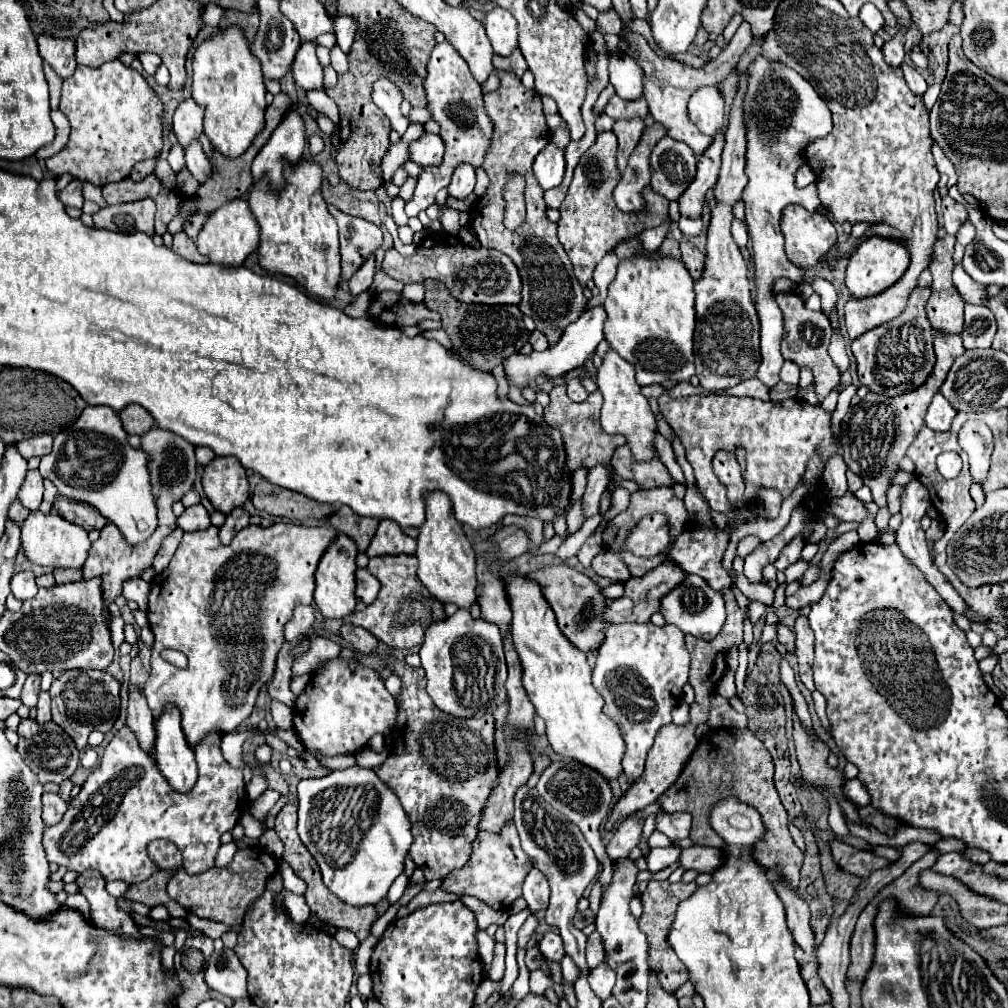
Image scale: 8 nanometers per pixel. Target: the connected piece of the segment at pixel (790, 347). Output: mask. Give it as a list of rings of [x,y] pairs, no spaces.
[[[776,294],[776,302],[784,314],[784,340],[782,340],[782,356],[786,360],[796,362],[798,366],[808,366],[814,374],[816,382],[816,396],[824,400],[828,392],[838,384],[838,368],[828,356],[828,346],[832,338],[832,326],[824,312],[812,312],[804,308],[804,302],[798,294]]]

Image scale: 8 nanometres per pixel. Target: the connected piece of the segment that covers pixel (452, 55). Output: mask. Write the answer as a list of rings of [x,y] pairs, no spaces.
[[[442,42],[442,44],[434,46],[430,62],[428,62],[428,76],[426,76],[424,86],[426,86],[426,96],[428,96],[428,110],[432,112],[432,120],[436,120],[440,124],[440,136],[446,144],[446,154],[444,154],[442,166],[438,166],[438,168],[428,166],[422,172],[422,176],[418,178],[414,198],[410,202],[406,202],[408,218],[418,216],[418,212],[422,212],[430,204],[434,204],[436,192],[440,188],[448,186],[452,172],[458,164],[468,162],[478,168],[484,160],[484,154],[490,146],[490,136],[492,136],[492,122],[484,112],[480,84],[472,78],[468,64],[456,52],[456,48],[450,46],[450,42]]]

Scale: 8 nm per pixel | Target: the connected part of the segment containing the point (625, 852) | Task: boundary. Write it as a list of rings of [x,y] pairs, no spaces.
[[[658,801],[646,806],[644,810],[640,810],[638,814],[632,814],[628,816],[624,822],[618,824],[612,840],[608,842],[606,846],[606,852],[610,856],[610,860],[622,860],[622,858],[628,858],[632,848],[636,848],[642,840],[642,828],[644,828],[644,822],[650,814],[656,814],[663,812],[660,808]]]

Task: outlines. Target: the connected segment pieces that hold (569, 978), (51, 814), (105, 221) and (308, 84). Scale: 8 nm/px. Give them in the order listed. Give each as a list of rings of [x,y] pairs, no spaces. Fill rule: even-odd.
[[[566,954],[564,958],[562,958],[562,972],[564,972],[564,982],[566,984],[570,984],[570,986],[574,986],[576,984],[576,980],[580,978],[580,974],[582,974],[582,970],[580,970],[580,966]]]
[[[42,794],[42,806],[44,806],[44,812],[42,812],[42,820],[46,826],[52,826],[56,822],[62,820],[68,804],[58,796],[58,794]]]
[[[146,198],[138,202],[102,208],[100,212],[94,214],[94,226],[114,230],[114,232],[124,232],[124,234],[146,232],[152,236],[154,214],[156,214],[156,204]]]
[[[302,42],[298,52],[296,52],[296,58],[294,58],[294,64],[292,64],[292,74],[294,74],[294,80],[300,88],[304,88],[306,92],[308,90],[322,90],[322,66],[318,62],[318,56],[316,56],[316,44],[314,42]]]

